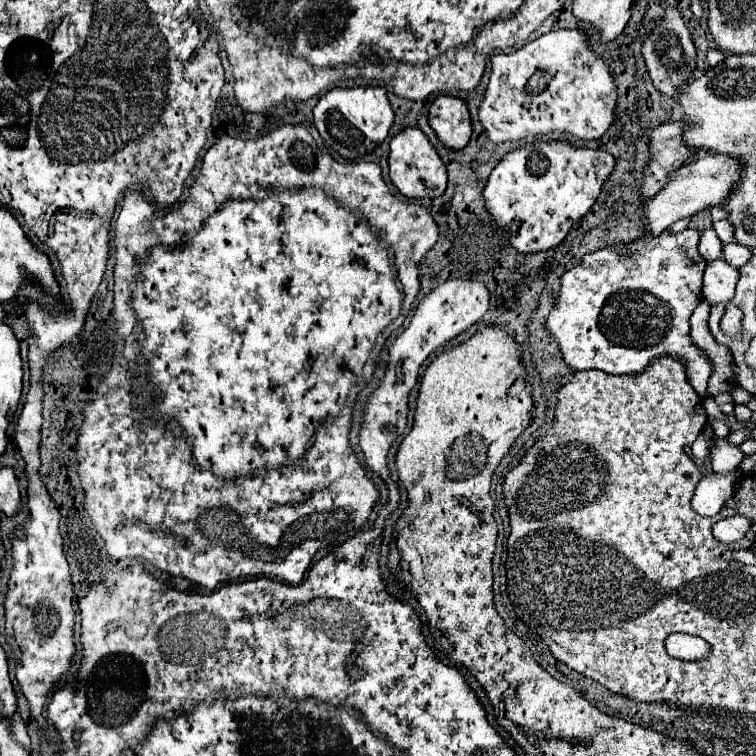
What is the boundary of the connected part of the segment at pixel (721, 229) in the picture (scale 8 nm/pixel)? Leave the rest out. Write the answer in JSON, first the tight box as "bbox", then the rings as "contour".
{"bbox":[714,219,734,245],"contour":[[[722,219],[722,221],[716,221],[716,223],[714,223],[714,231],[716,231],[718,239],[720,239],[724,245],[734,241],[734,229],[732,229],[732,225],[730,225],[726,219]]]}

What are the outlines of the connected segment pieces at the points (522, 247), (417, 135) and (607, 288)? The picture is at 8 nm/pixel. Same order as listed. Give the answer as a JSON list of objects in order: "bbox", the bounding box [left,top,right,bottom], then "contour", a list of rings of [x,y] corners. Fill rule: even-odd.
[{"bbox":[482,141,614,255],"contour":[[[534,141],[508,153],[494,167],[482,191],[486,211],[498,225],[516,229],[512,247],[520,255],[548,251],[560,245],[570,227],[590,211],[614,163],[614,157],[602,149],[576,149],[564,141]]]},{"bbox":[390,129,446,199],"contour":[[[404,129],[390,141],[390,181],[408,199],[436,199],[446,189],[446,167],[420,129]]]},{"bbox":[546,229,712,397],"contour":[[[684,229],[682,233],[660,233],[658,237],[640,237],[628,245],[612,245],[586,255],[576,267],[562,275],[560,293],[556,305],[548,313],[546,333],[558,343],[564,363],[570,369],[600,369],[612,375],[642,373],[650,361],[672,355],[683,359],[686,373],[694,391],[706,397],[708,377],[712,367],[704,353],[690,343],[688,319],[694,307],[702,301],[702,275],[706,261],[698,253],[700,233],[696,229]],[[630,251],[632,257],[624,257]]]}]

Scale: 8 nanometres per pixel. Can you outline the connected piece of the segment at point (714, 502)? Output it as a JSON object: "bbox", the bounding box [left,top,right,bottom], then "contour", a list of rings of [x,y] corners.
{"bbox":[692,469,740,517],"contour":[[[734,469],[732,473],[718,477],[718,475],[708,475],[702,477],[702,481],[698,483],[694,497],[692,497],[692,507],[696,509],[696,513],[704,515],[704,517],[714,517],[718,515],[718,511],[724,507],[726,497],[730,497],[732,493],[732,485],[734,485],[734,477],[740,475],[740,469]]]}

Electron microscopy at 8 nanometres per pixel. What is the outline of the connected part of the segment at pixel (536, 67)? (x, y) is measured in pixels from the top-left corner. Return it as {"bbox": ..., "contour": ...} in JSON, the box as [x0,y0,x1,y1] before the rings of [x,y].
{"bbox":[480,29,616,143],"contour":[[[558,29],[538,37],[532,43],[526,43],[516,53],[494,55],[492,57],[492,75],[486,87],[484,101],[480,103],[480,123],[488,133],[492,143],[506,141],[534,141],[542,135],[558,133],[558,135],[574,135],[582,141],[600,139],[610,123],[614,121],[614,105],[616,105],[616,85],[610,75],[608,65],[590,53],[586,35],[578,29]]]}

